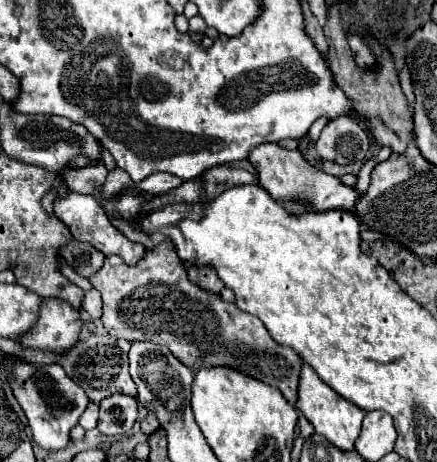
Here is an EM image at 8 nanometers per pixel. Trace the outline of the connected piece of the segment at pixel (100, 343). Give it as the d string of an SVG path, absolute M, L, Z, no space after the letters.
M106 334L106 336L90 336L88 340L78 342L68 354L54 358L50 362L58 362L62 364L62 368L66 370L66 374L88 394L88 398L92 402L100 402L106 396L112 394L130 394L136 396L136 384L132 380L132 376L128 374L128 356L118 348L116 338Z

